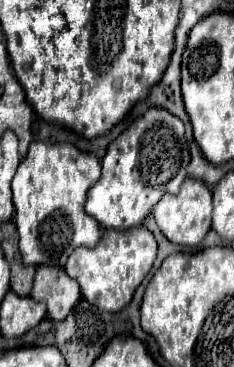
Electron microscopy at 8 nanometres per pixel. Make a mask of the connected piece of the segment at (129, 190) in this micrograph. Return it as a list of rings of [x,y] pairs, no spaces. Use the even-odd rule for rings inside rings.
[[[150,108],[108,146],[106,156],[102,158],[102,178],[88,192],[86,212],[94,216],[102,228],[128,230],[140,226],[164,194],[176,194],[180,190],[180,184],[186,180],[188,162],[190,152],[184,136],[184,124],[164,108]]]

